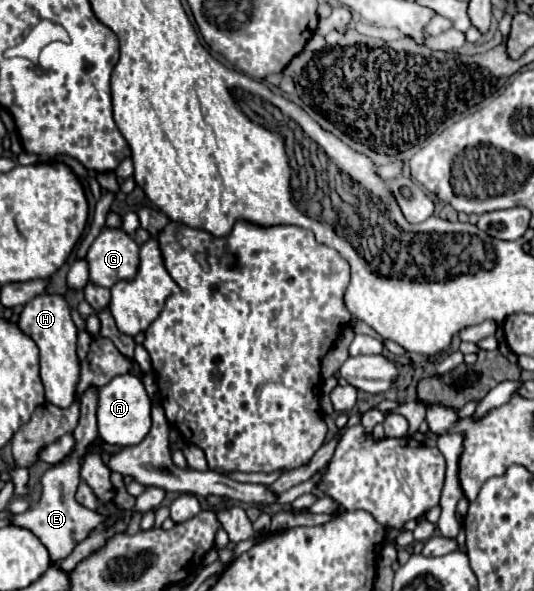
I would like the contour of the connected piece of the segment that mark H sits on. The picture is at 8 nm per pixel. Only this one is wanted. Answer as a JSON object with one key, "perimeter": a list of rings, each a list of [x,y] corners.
{"perimeter":[[[41,294],[25,304],[19,316],[21,330],[33,338],[39,348],[41,360],[41,380],[45,386],[47,402],[69,408],[77,398],[77,384],[79,384],[79,358],[77,358],[77,328],[71,320],[69,306],[63,296],[55,294]]]}

